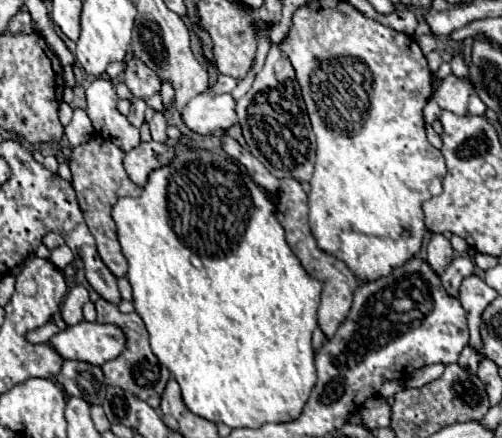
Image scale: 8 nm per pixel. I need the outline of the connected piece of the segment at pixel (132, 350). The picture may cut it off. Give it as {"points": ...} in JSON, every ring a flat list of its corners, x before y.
{"points":[[99,298,95,302,95,308,97,308,97,324,115,324,123,330,123,334,127,334,127,344,125,344,125,350,123,354,119,354,119,358,113,358,109,362,105,362,101,366,103,374,105,374,105,382,109,386,119,386,131,394,135,394,139,400,147,402,151,408,159,408,159,400,161,400,161,394,163,394,163,388,169,380,169,370,165,366,161,366,155,358,155,354,151,352,149,348,149,334,147,334,147,328,141,320,139,314,123,314,119,312,117,306,113,306,111,302]]}

